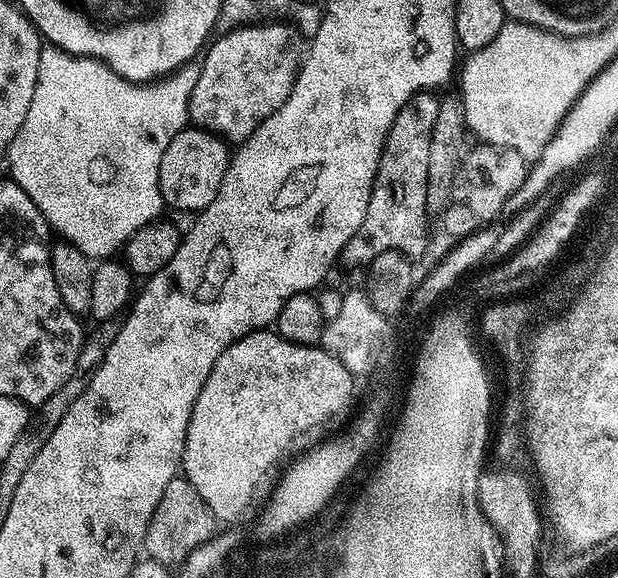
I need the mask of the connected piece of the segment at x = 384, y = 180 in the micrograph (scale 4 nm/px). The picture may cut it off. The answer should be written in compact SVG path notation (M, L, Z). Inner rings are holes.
M431 91L415 92L414 95L402 106L402 110L394 118L387 138L384 139L384 149L378 162L376 177L372 183L370 206L366 206L366 218L362 218L362 226L358 226L358 234L346 242L342 253L343 263L356 268L372 263L378 254L386 254L386 250L400 252L403 256L417 258L428 248L428 220L430 213L426 204L426 161L430 151L430 134L434 130L434 117L438 114L440 100Z

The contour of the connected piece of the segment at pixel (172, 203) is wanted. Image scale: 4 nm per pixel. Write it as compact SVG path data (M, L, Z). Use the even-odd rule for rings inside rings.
M185 126L181 132L174 134L170 146L166 146L166 154L162 154L162 162L158 170L158 186L169 209L177 208L180 212L198 214L218 194L222 186L222 178L226 178L230 148L223 139L213 136L203 128Z

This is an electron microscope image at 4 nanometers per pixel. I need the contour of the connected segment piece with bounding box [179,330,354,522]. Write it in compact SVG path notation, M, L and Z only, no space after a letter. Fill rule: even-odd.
M275 330L251 332L249 336L244 336L238 342L234 342L216 359L214 370L210 370L210 378L206 378L206 386L202 386L202 394L198 394L198 402L194 402L194 410L190 414L190 422L186 430L184 453L179 461L182 465L184 479L190 482L190 486L194 486L194 490L198 490L198 494L202 494L202 502L206 502L206 506L210 506L217 521L238 519L247 510L248 503L251 502L252 495L255 494L256 487L260 484L260 479L279 462L280 455L295 442L296 436L318 427L319 424L326 423L331 416L347 410L348 403L352 400L352 383L354 383L352 372L346 370L346 366L342 366L342 362L338 362L338 358L334 358L329 352L324 351L323 347L295 344L282 338L280 333Z

